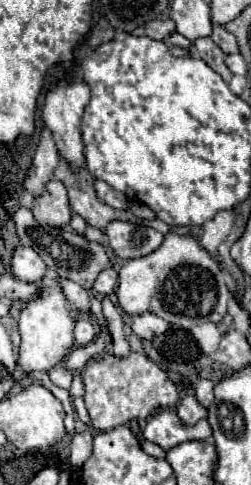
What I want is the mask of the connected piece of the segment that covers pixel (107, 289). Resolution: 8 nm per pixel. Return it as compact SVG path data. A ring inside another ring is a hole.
M104 269L96 283L94 283L94 291L98 291L98 295L110 295L116 291L116 285L118 285L118 273L114 269Z

